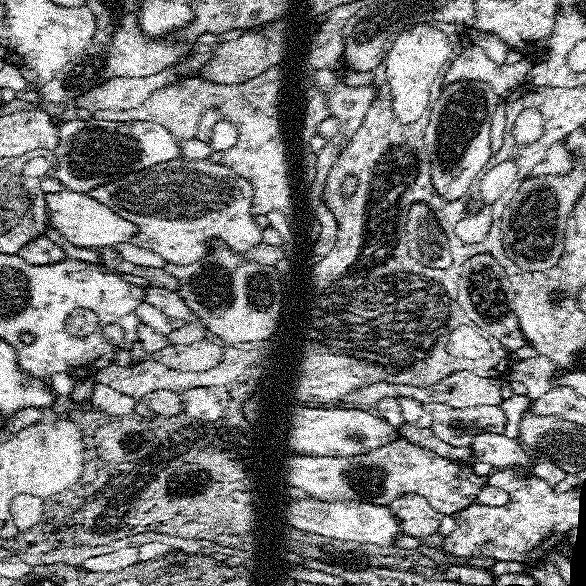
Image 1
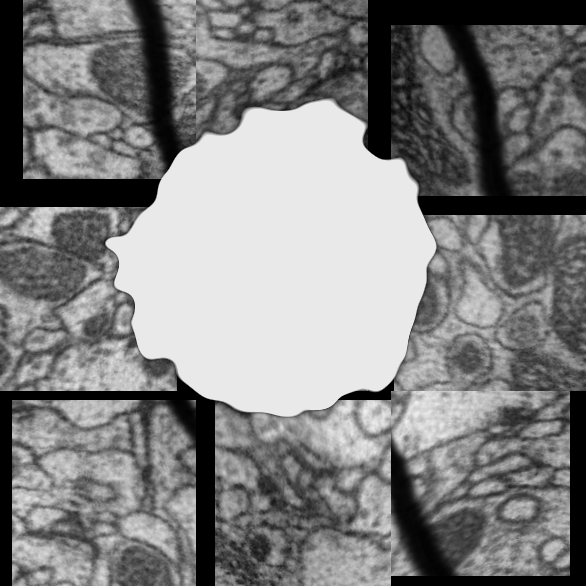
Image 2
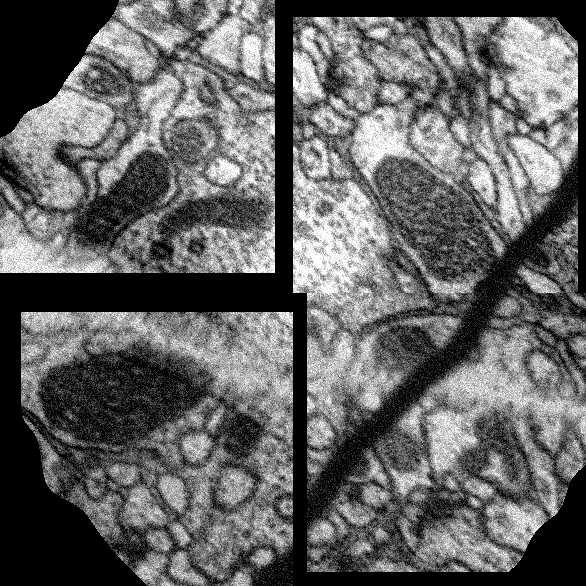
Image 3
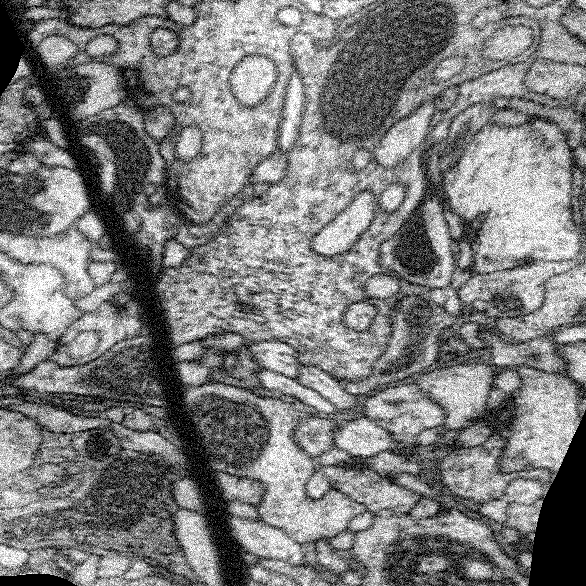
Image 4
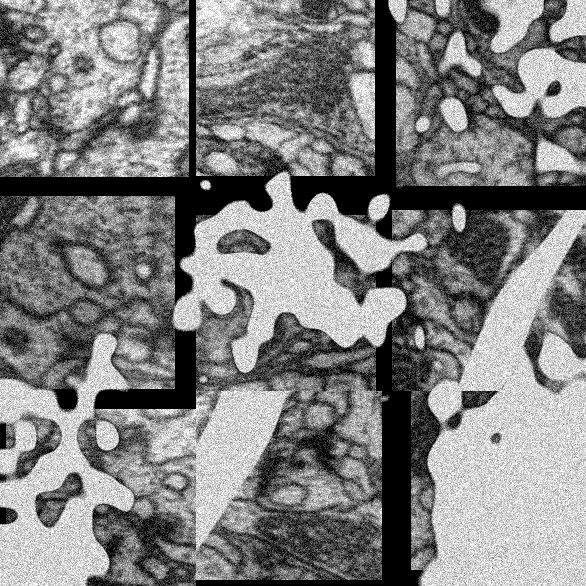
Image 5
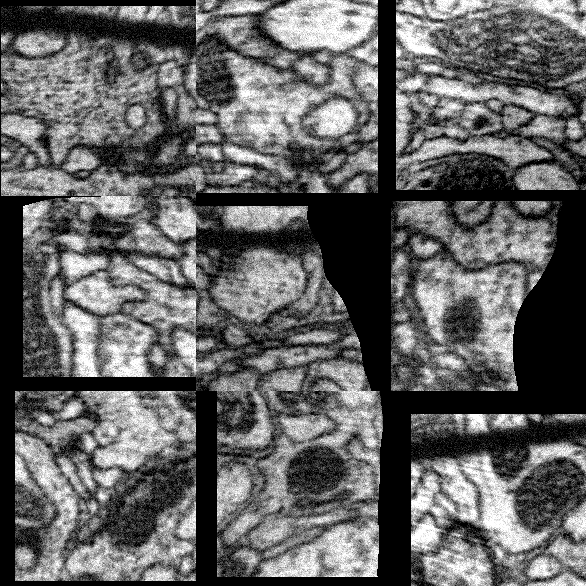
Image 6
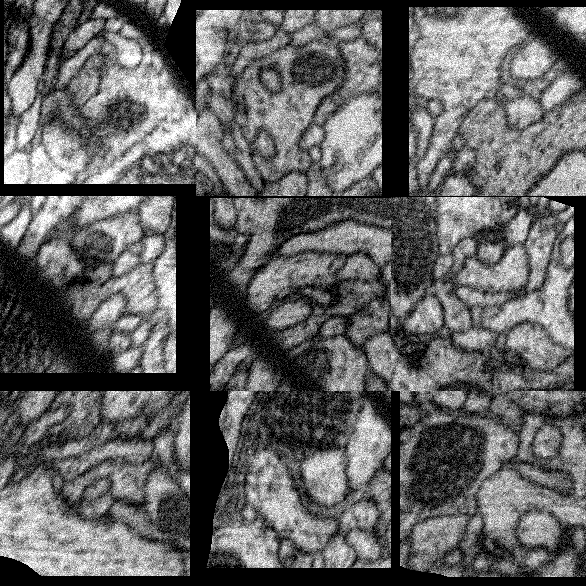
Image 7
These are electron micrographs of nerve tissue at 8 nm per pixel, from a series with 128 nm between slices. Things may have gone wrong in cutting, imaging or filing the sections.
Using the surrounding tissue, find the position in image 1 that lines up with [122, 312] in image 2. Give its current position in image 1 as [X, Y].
[36, 231]

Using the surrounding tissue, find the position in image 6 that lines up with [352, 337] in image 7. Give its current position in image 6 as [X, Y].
[189, 271]

